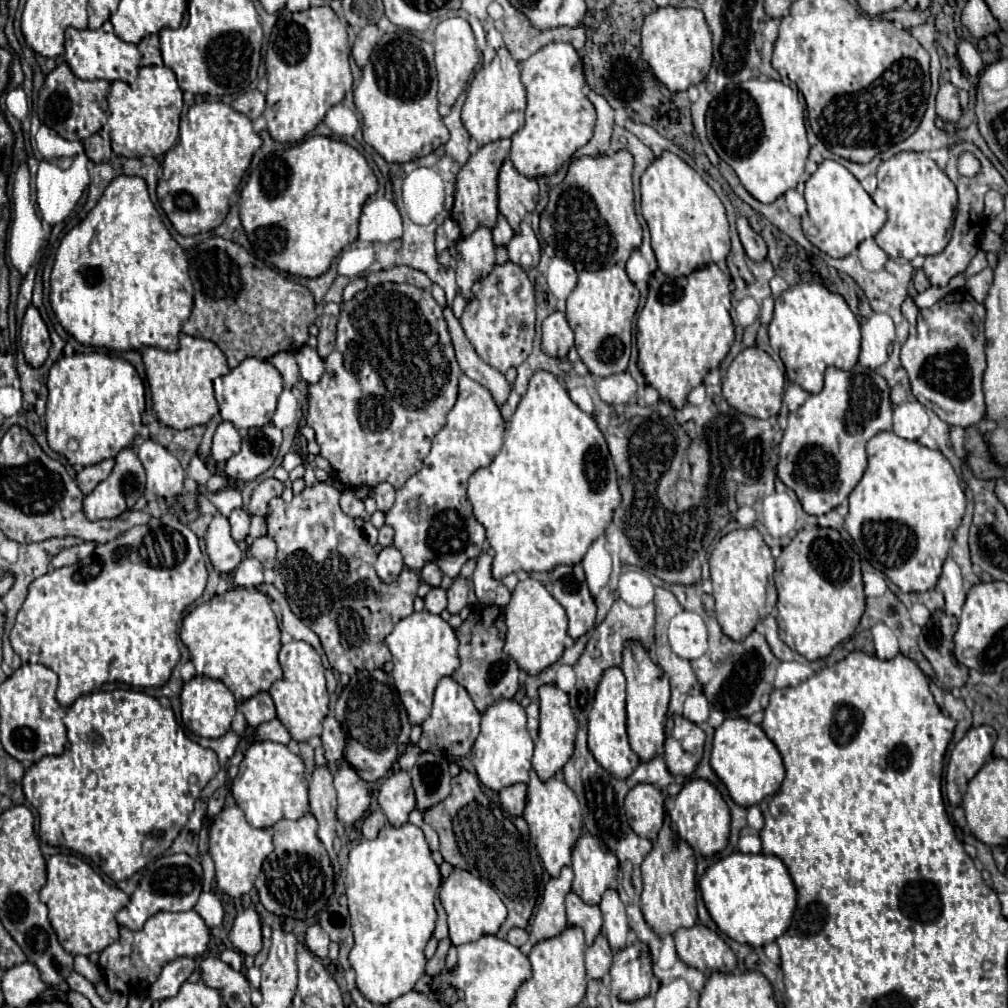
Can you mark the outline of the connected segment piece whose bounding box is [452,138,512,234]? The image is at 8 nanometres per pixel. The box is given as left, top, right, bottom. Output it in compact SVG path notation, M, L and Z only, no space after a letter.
M500 138L496 142L484 144L478 148L476 154L468 158L468 162L458 172L456 180L456 192L454 192L454 210L452 216L460 224L462 234L474 232L478 226L494 228L496 216L498 216L498 198L496 198L496 178L502 162L510 154L510 138Z

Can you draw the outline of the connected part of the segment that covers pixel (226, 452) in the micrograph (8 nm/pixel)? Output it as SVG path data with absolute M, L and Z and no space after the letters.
M220 422L214 434L212 444L212 458L216 462L226 462L230 456L234 456L240 450L240 434L234 428L232 422Z

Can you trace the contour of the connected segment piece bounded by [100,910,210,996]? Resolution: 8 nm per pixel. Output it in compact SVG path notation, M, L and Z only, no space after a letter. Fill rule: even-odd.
M158 912L150 916L142 930L120 928L120 938L100 952L100 966L104 970L106 984L112 992L124 996L144 996L148 988L158 980L160 970L166 962L172 962L180 956L196 958L206 952L210 932L204 920L194 912Z

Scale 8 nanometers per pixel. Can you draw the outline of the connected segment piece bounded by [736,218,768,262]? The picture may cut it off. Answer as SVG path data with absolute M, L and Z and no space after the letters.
M738 218L736 226L738 226L738 234L740 234L742 246L744 246L744 250L746 250L746 256L748 256L750 260L754 260L754 262L766 260L766 258L768 258L768 248L766 248L764 238L762 238L760 234L756 234L756 232L748 226L746 218Z

